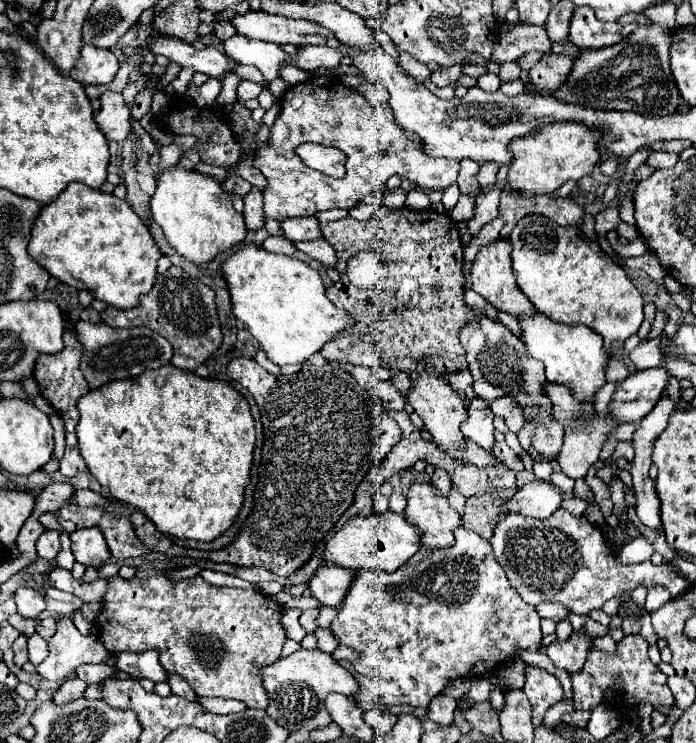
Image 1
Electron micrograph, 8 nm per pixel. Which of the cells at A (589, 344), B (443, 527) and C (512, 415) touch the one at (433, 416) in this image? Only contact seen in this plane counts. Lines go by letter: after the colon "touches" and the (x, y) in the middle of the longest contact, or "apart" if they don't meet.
A: apart
B: apart
C: apart

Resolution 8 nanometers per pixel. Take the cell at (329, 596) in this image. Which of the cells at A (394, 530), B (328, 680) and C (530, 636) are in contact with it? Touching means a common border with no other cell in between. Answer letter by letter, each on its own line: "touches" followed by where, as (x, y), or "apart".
A: touches (339, 566)
B: apart
C: touches (347, 588)

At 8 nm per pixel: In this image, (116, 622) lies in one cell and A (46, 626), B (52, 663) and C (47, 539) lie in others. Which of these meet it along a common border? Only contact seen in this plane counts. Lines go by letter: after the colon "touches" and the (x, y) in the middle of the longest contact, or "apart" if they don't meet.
A: apart
B: touches (103, 645)
C: apart

